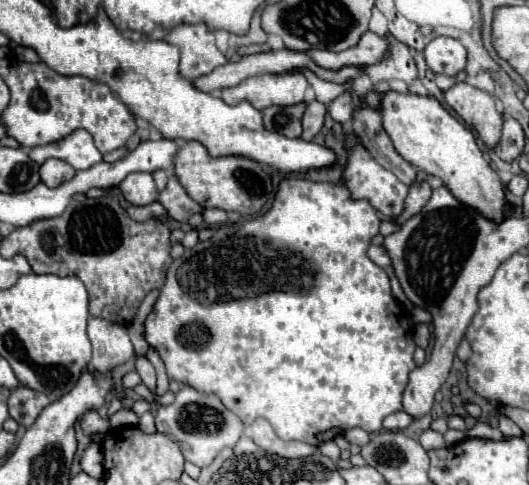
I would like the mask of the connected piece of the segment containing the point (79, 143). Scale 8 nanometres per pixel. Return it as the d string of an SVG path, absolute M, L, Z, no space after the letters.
M83 128L71 132L59 142L31 148L29 156L37 164L43 164L47 158L59 158L59 160L69 162L75 170L87 170L93 164L103 160L101 152L93 144L93 136Z

